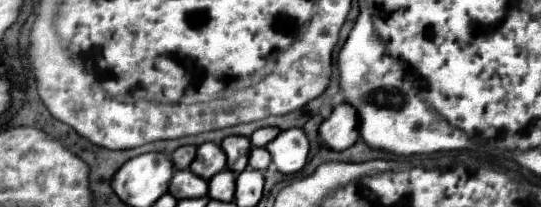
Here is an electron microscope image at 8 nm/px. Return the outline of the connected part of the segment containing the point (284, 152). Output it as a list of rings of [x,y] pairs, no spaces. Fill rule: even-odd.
[[[287,129],[281,131],[273,143],[267,143],[267,151],[271,153],[277,171],[291,175],[301,171],[307,163],[309,139],[303,129]]]

